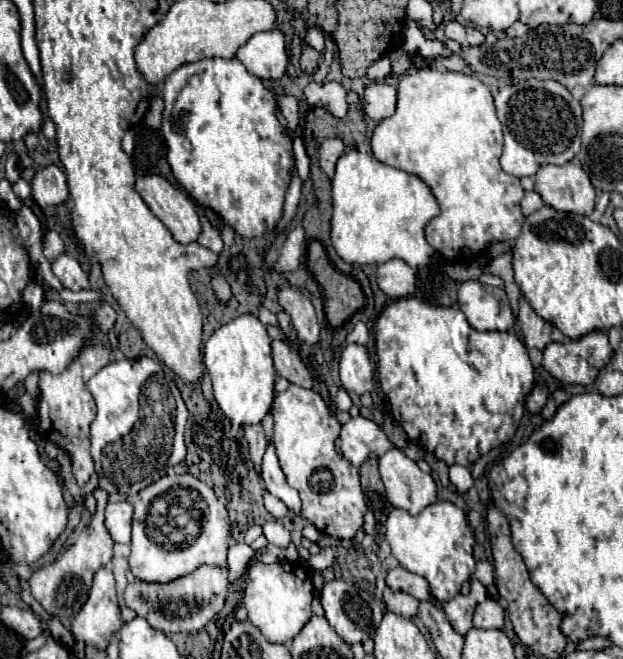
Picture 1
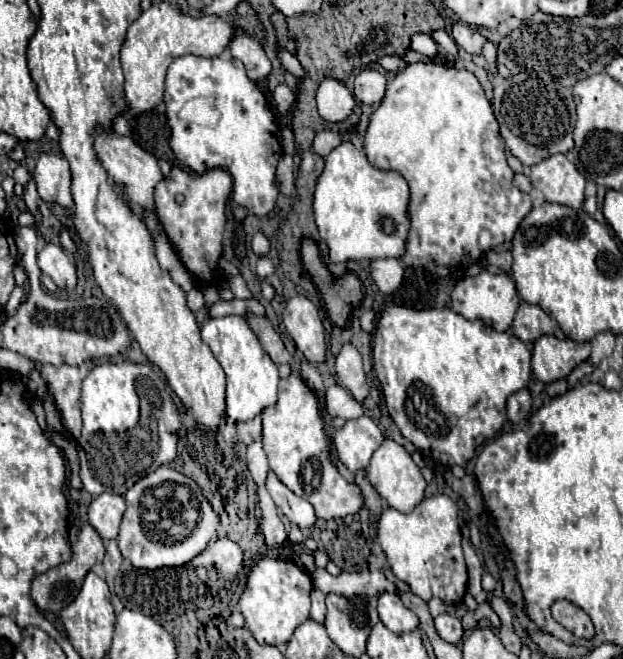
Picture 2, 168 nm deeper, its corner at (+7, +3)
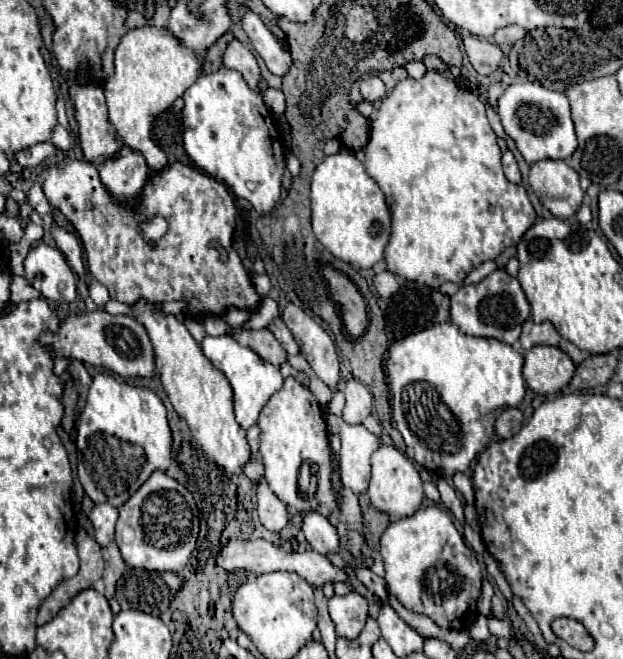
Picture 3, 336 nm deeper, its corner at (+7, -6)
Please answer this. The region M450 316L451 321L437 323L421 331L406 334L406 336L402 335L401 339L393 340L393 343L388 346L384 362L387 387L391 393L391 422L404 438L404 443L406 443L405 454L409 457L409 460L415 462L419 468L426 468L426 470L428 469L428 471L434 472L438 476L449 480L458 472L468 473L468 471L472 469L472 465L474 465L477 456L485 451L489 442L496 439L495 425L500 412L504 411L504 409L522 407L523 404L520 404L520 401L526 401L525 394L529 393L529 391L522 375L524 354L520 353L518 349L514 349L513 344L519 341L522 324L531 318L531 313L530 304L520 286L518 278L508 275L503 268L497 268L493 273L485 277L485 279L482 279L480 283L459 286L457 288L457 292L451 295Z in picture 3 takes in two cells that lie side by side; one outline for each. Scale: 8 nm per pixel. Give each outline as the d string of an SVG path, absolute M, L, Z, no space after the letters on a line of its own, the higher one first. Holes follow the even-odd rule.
M497 268L480 283L457 288L457 292L451 295L450 316L451 322L466 335L494 338L513 345L519 341L522 324L531 318L531 313L518 278Z
M451 321L437 323L421 331L406 334L406 336L402 335L401 339L393 340L393 343L389 344L384 366L385 376L387 376L387 387L391 393L391 422L404 438L404 443L406 443L405 454L409 457L409 460L415 462L419 468L426 468L426 470L428 469L428 471L449 480L458 472L468 473L472 469L477 456L485 451L489 442L496 439L495 425L500 412L504 411L504 409L522 407L523 404L520 404L520 401L526 401L525 394L529 393L522 375L524 354L514 348L513 345L507 345L502 343L502 341L498 341L498 339L466 335Z

